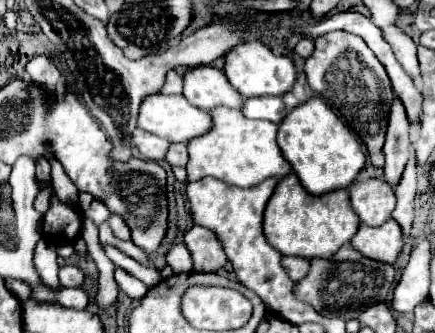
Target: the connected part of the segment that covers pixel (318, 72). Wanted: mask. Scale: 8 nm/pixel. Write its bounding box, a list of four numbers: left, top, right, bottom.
[304,32,392,166]

